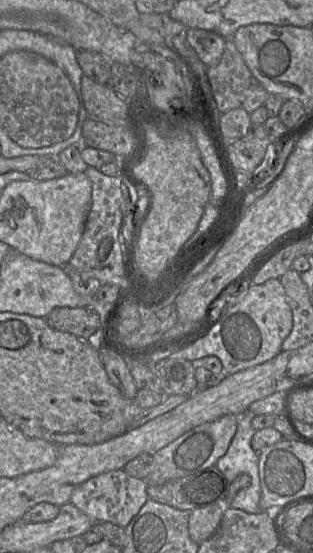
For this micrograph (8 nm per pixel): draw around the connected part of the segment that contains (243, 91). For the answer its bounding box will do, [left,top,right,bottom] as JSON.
[207,39,270,114]

